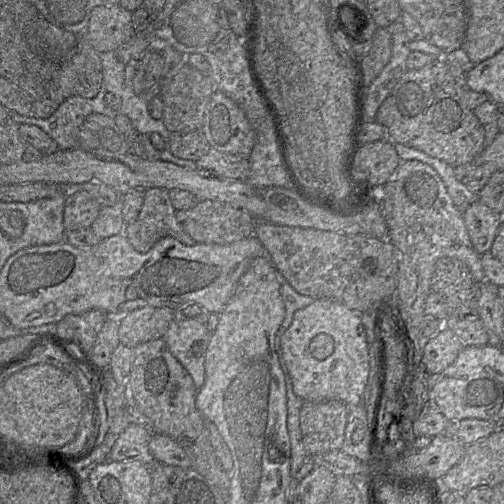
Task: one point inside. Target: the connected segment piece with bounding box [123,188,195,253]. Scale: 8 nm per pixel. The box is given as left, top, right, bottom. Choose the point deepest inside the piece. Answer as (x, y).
(156, 219)

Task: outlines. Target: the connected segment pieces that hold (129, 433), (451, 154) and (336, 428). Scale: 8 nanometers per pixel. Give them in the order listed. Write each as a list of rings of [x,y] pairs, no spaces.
[[[130,424],[118,437],[113,445],[109,460],[111,461],[140,461],[148,466],[155,463],[149,449],[152,435],[150,427]]]
[[[435,58],[419,69],[407,69],[379,106],[375,119],[384,126],[392,143],[418,149],[452,167],[475,161],[485,147],[485,131],[466,103],[466,88],[451,75],[442,58]]]
[[[341,401],[304,402],[300,425],[308,455],[340,450],[345,440],[348,415],[349,407]]]

